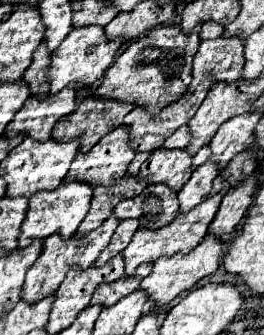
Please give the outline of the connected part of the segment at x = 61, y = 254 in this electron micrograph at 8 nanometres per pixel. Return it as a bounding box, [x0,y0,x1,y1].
[22,216,118,304]

